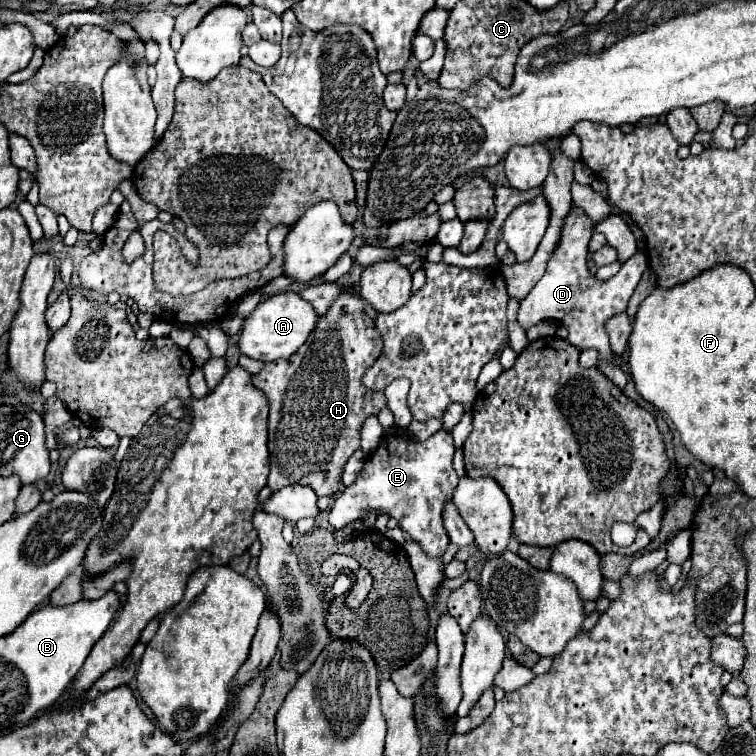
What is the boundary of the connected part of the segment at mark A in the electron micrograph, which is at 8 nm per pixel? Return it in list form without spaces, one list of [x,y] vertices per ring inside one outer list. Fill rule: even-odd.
[[[284,291],[284,293],[272,295],[264,303],[260,303],[244,321],[238,347],[244,355],[264,361],[264,363],[276,361],[276,359],[288,359],[308,339],[318,319],[320,315],[298,293]]]

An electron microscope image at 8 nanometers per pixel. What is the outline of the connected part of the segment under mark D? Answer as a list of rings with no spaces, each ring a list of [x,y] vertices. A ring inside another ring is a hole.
[[[572,209],[566,217],[560,243],[556,253],[548,261],[546,275],[534,285],[534,289],[520,301],[520,309],[516,315],[518,325],[526,331],[544,319],[554,319],[568,327],[568,343],[576,345],[578,349],[596,349],[598,351],[598,369],[608,377],[618,389],[624,389],[628,383],[626,373],[612,363],[612,349],[608,343],[608,335],[604,333],[604,321],[616,313],[626,309],[626,303],[636,289],[642,273],[648,269],[648,255],[646,251],[636,251],[624,265],[618,275],[607,281],[598,281],[594,275],[588,273],[586,267],[586,253],[588,241],[592,237],[592,221],[580,211]]]

